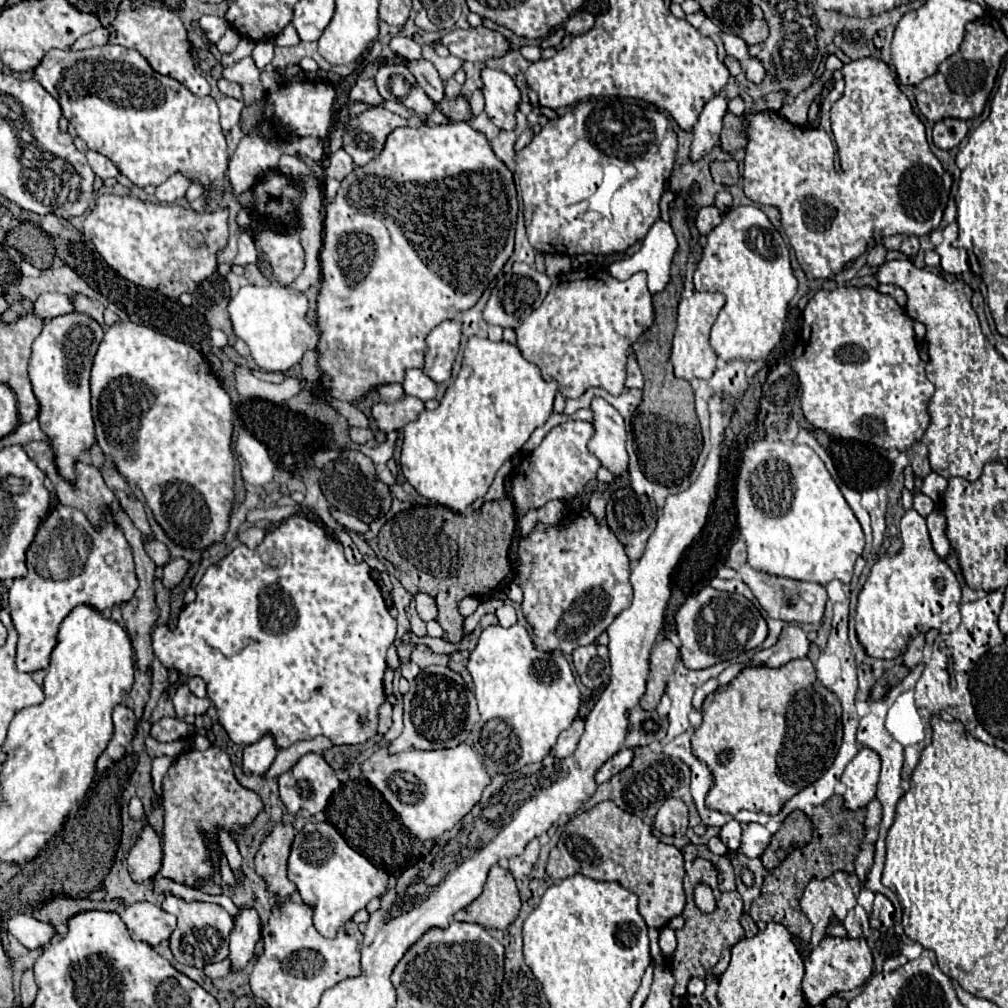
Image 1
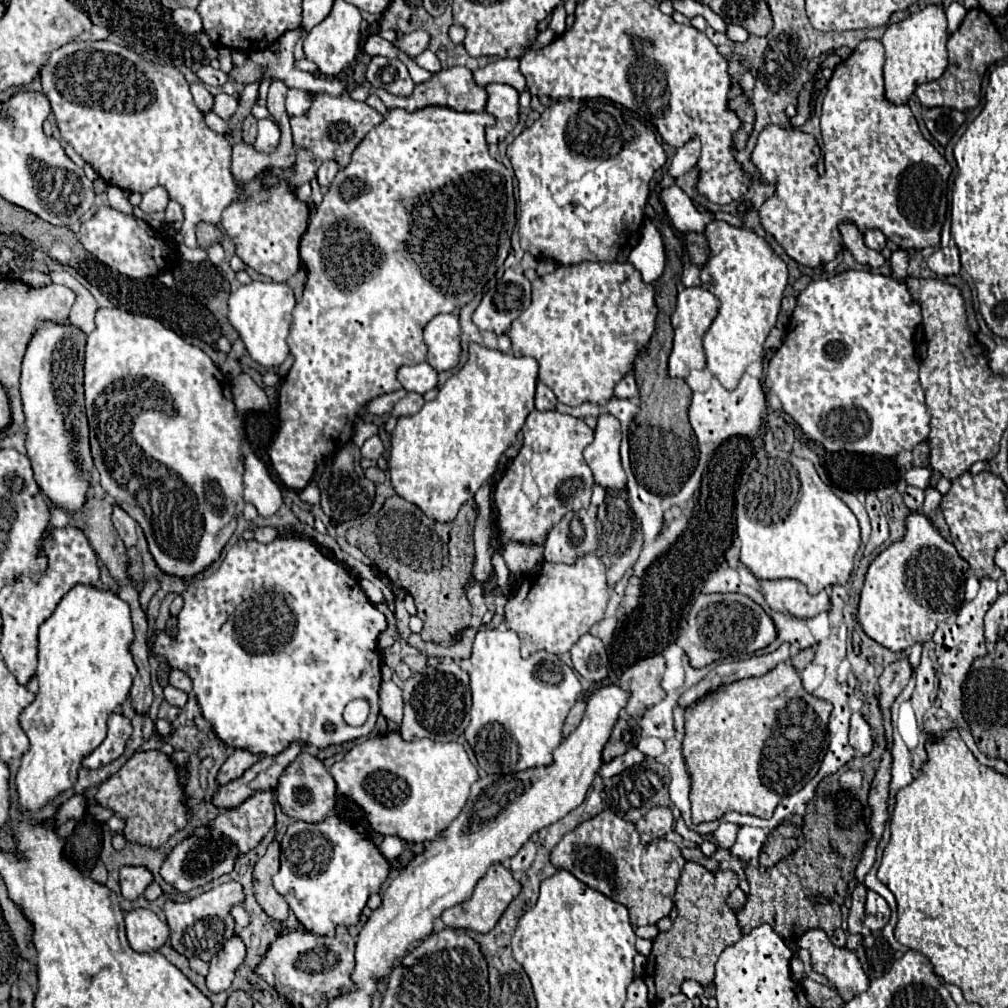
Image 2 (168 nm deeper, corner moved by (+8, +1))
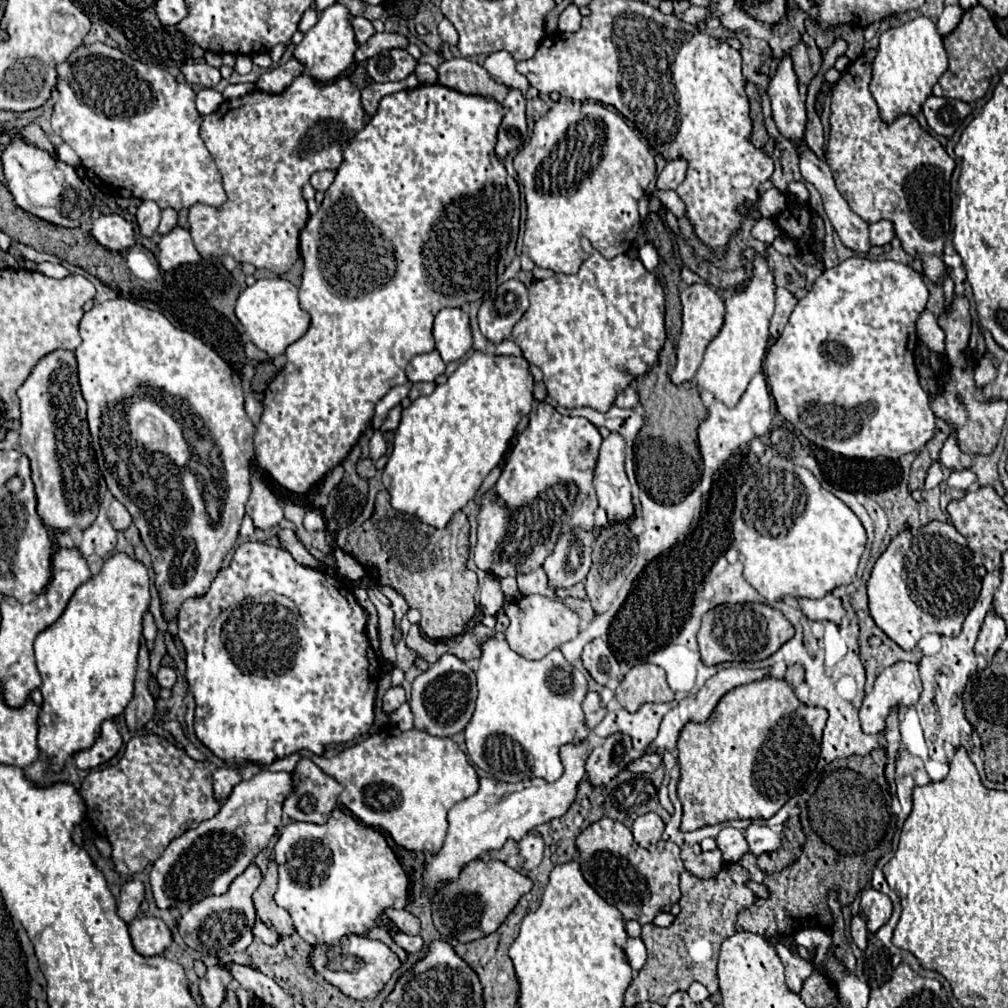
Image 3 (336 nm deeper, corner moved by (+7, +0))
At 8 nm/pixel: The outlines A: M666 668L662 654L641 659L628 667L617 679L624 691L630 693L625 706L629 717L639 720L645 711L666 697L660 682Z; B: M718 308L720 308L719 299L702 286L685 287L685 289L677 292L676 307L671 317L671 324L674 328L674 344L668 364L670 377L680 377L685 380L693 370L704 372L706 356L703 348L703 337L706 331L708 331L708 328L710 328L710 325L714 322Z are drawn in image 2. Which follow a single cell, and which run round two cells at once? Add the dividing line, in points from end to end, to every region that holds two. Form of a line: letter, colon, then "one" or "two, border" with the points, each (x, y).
A: one
B: one

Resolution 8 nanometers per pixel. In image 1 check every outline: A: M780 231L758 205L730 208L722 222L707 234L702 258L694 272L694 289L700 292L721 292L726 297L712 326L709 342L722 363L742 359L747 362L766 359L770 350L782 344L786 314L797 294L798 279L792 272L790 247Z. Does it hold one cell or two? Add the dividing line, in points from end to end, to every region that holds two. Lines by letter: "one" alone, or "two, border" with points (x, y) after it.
A: one

